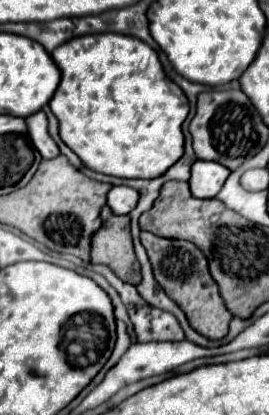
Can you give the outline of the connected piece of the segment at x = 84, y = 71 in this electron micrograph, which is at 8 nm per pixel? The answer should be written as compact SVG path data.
M86 34L58 46L52 58L60 68L62 80L50 100L50 108L58 118L62 142L80 156L86 168L118 178L152 180L182 158L182 122L190 112L188 98L182 88L166 76L158 54L148 44L124 34Z

